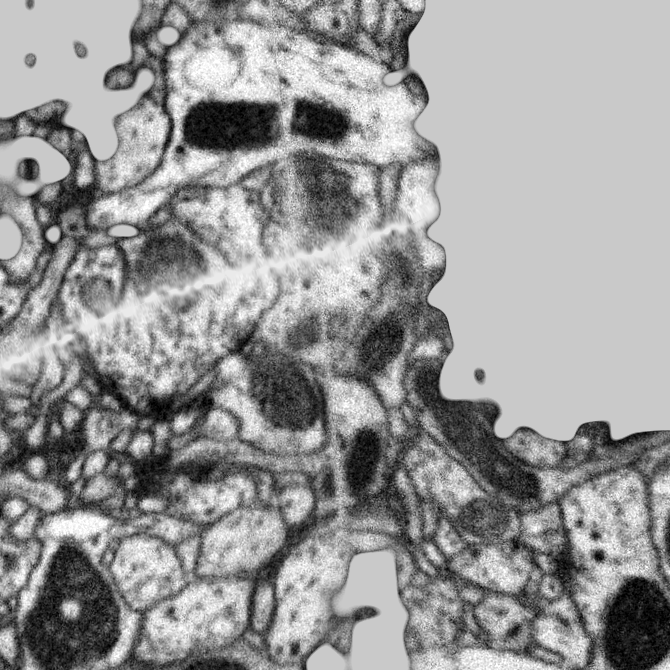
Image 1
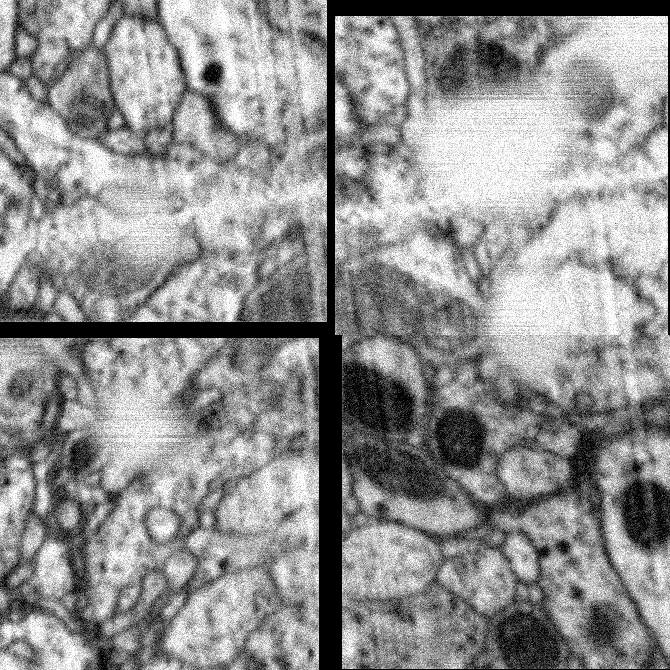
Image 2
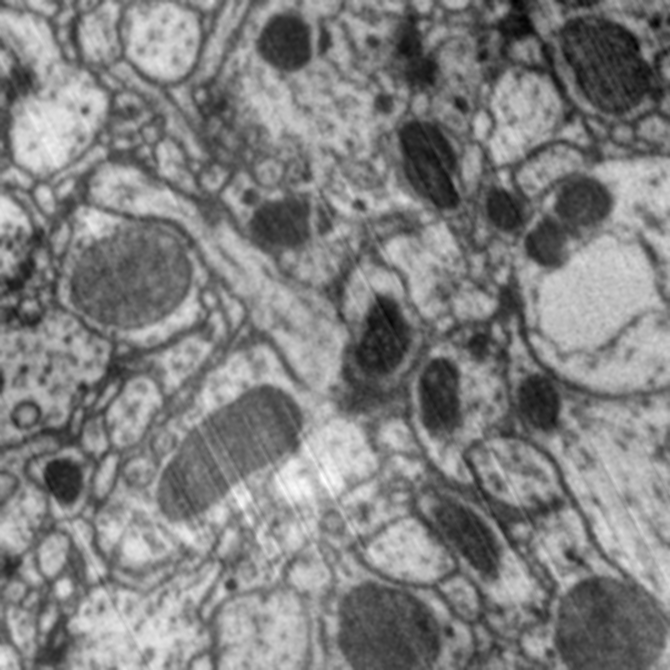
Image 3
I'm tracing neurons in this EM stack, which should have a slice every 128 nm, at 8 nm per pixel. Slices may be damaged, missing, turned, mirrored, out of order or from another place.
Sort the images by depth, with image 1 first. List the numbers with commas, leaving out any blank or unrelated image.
1, 2, 3

